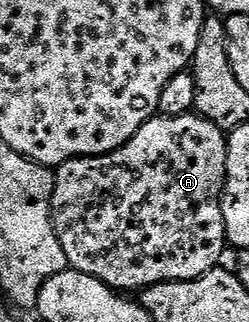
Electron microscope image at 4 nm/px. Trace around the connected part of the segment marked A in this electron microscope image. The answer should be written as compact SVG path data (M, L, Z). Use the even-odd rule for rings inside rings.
M190 112L181 117L157 115L113 153L104 153L100 157L76 157L73 161L59 166L54 173L56 182L52 192L52 229L58 235L58 243L62 243L62 251L66 251L68 268L90 275L117 291L128 291L124 289L143 291L149 289L151 285L167 281L193 281L217 268L221 264L220 256L223 255L224 249L226 250L224 216L220 199L224 195L224 184L228 178L227 162L228 138L225 130L214 127L214 123L210 123L205 117Z

